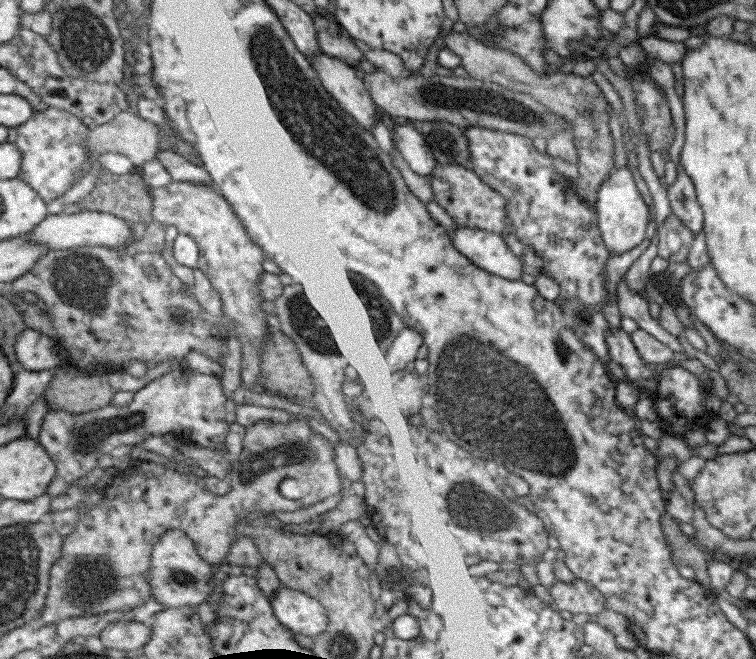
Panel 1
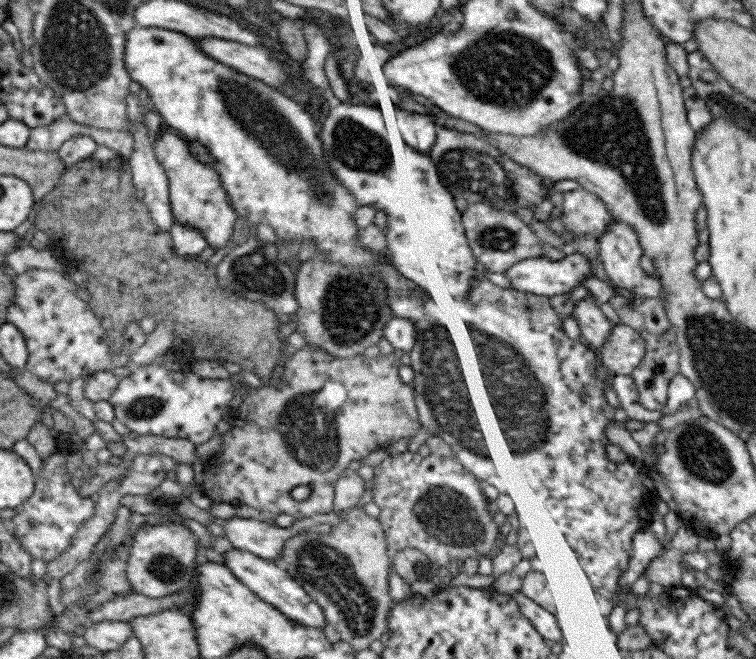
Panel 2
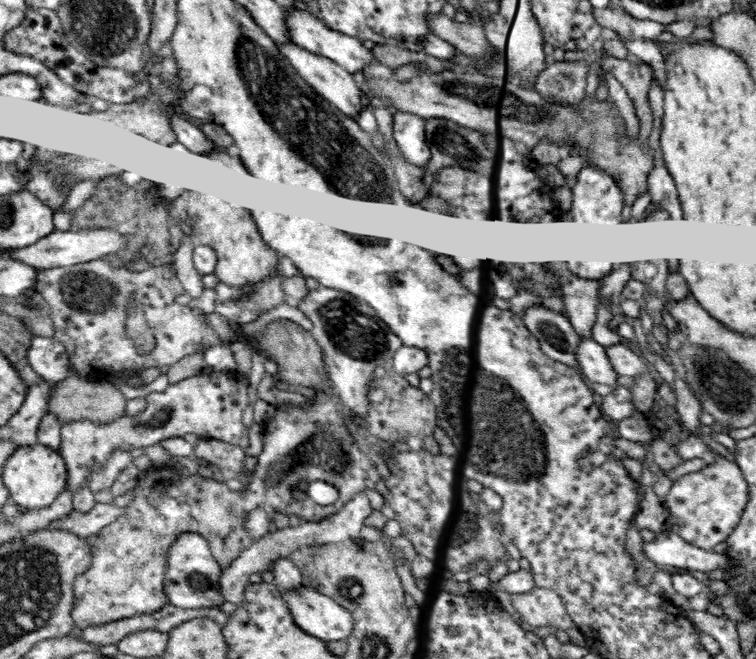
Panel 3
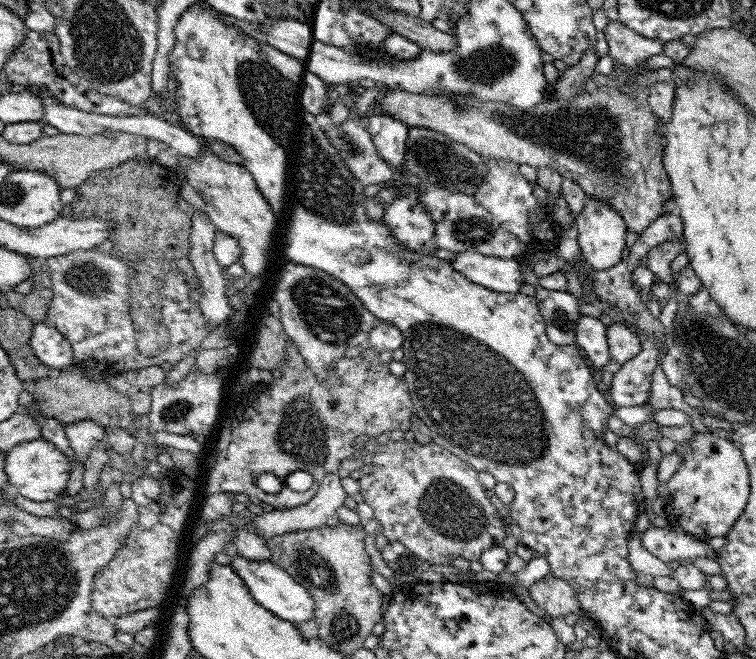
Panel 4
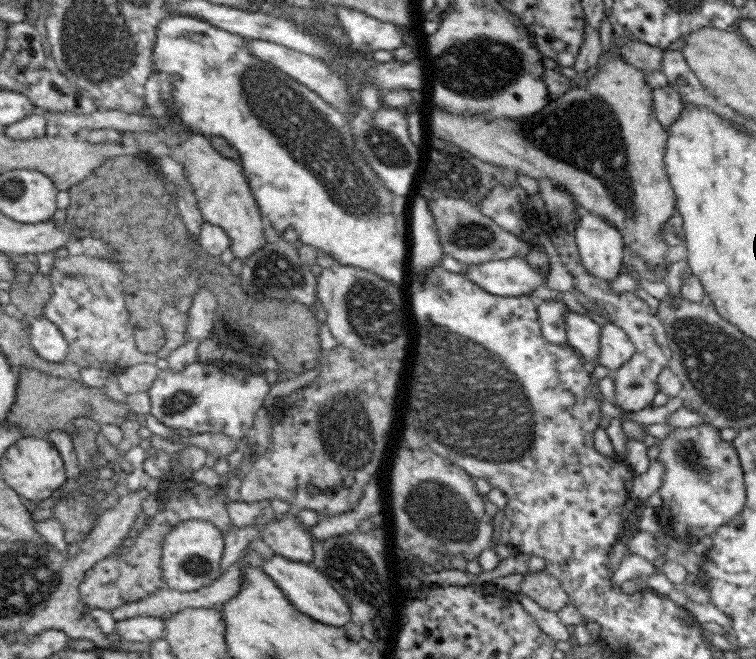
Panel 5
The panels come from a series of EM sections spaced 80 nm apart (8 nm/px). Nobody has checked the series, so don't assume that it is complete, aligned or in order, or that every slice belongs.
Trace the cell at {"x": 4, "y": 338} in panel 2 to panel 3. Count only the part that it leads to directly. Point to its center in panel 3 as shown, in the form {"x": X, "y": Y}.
{"x": 51, "y": 359}

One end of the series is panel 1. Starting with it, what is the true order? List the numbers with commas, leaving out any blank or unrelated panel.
1, 3, 4, 5, 2

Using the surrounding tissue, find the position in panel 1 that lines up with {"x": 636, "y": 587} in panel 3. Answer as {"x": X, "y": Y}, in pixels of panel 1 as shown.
{"x": 669, "y": 573}

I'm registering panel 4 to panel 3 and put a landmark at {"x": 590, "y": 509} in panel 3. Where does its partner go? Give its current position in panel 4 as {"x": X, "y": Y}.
{"x": 598, "y": 498}

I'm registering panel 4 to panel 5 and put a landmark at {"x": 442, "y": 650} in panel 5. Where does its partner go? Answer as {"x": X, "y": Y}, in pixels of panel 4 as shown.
{"x": 450, "y": 648}

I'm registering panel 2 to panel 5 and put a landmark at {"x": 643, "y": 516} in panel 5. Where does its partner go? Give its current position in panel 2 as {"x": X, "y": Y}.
{"x": 665, "y": 512}

